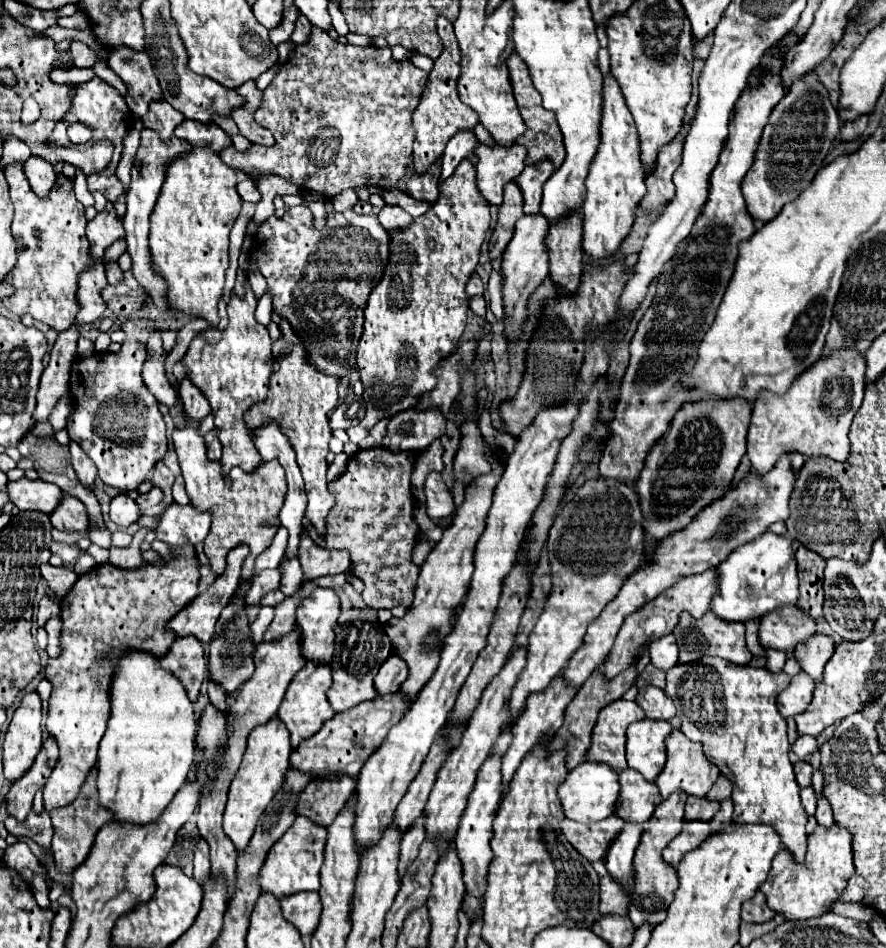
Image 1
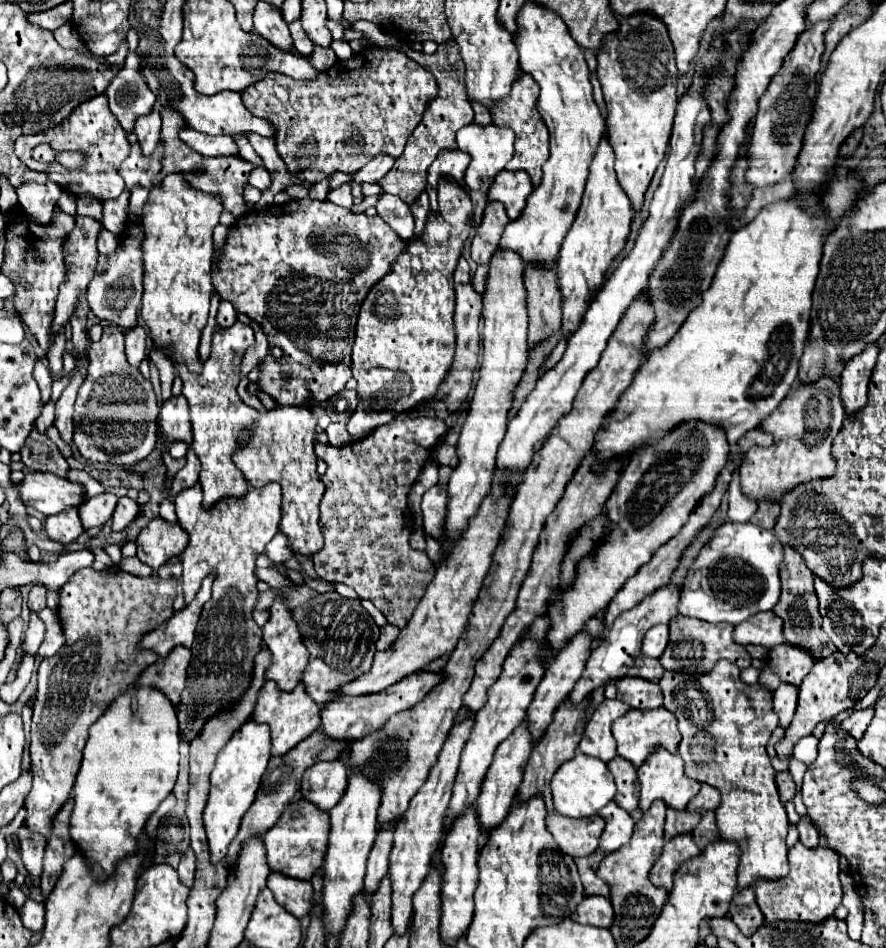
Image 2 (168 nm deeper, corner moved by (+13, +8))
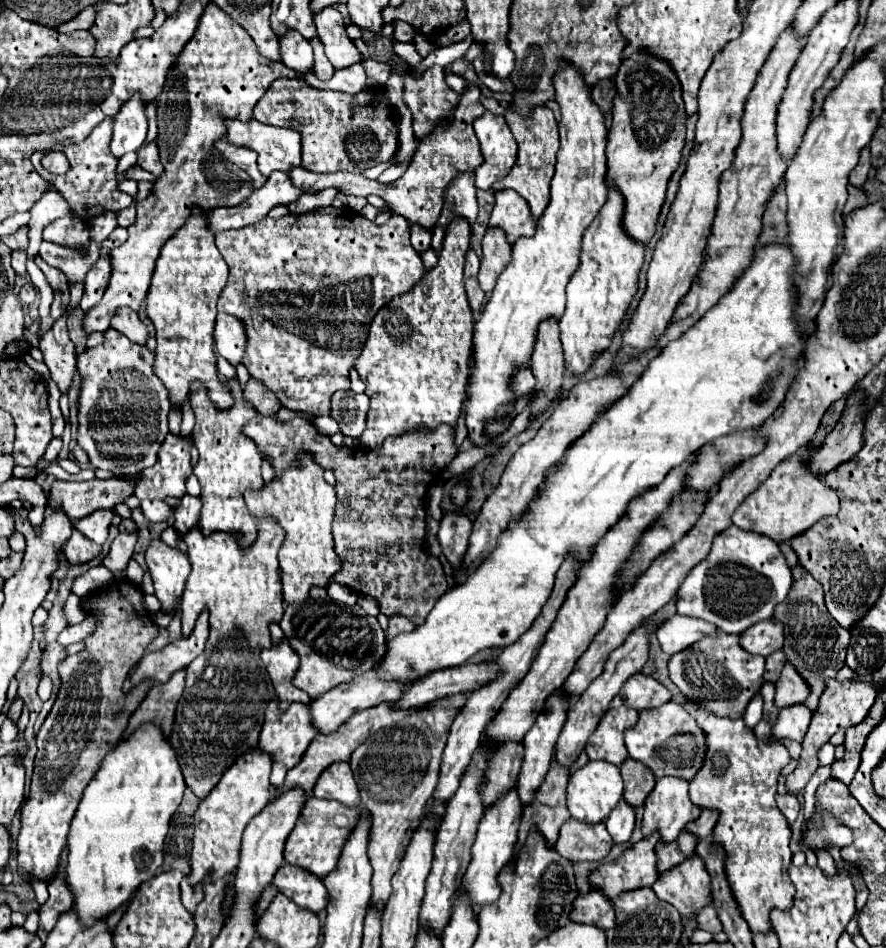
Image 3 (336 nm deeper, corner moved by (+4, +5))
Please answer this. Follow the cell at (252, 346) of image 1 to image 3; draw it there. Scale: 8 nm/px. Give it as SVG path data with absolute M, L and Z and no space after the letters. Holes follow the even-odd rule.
M237 378L225 380L225 384L231 388L231 394L235 394L235 406L231 410L223 412L215 410L201 382L193 382L189 394L191 408L197 418L191 438L199 450L199 462L193 468L193 474L201 484L201 502L203 502L199 528L203 534L211 532L239 534L239 546L247 548L257 538L257 524L243 502L243 494L247 490L261 490L263 478L261 478L261 456L257 452L257 446L253 444L253 440L241 434L241 428L245 426L247 420L251 420L257 414L257 410L253 410L251 404L243 400L243 392L239 388Z

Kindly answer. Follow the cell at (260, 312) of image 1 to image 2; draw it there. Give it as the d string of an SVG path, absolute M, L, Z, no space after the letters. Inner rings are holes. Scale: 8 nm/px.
M252 319L250 321L250 327L254 329L254 337L256 337L256 343L246 351L244 359L242 359L242 377L246 377L258 363L264 361L264 357L268 355L268 339L262 331L262 327Z

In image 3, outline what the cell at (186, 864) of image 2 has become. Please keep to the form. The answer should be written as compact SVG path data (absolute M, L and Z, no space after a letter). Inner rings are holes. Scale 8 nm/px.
M185 876L183 878L183 882L181 882L181 904L185 906L185 910L187 912L195 912L195 908L197 908L197 904L203 900L203 884L199 884L199 886L189 886L189 876Z

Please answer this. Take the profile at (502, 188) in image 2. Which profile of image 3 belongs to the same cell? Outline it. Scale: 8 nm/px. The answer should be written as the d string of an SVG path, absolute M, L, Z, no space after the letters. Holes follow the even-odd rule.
M515 190L495 194L495 206L489 218L489 228L501 228L509 244L515 244L521 236L535 234L535 222L529 214L527 202Z

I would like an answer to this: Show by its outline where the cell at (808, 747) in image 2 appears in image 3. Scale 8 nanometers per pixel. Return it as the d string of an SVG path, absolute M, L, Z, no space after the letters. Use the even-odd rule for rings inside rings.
M827 744L819 750L819 762L821 762L821 766L831 766L835 762L835 746L833 744Z

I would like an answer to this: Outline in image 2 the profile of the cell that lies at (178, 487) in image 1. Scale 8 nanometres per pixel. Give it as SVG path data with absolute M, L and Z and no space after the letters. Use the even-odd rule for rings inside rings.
M166 497L160 503L160 517L164 517L166 521L176 521L176 513L174 513L174 499Z

